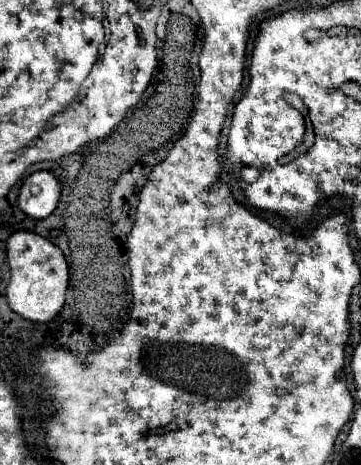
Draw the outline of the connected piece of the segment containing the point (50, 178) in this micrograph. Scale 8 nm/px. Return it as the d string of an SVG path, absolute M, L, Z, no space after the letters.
M51 171L31 173L19 191L19 207L33 219L45 219L59 203L61 185Z

